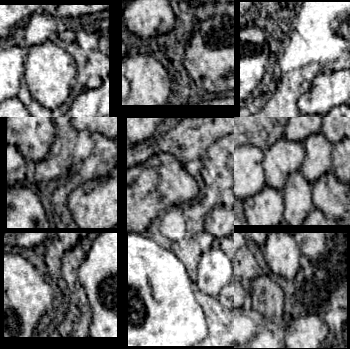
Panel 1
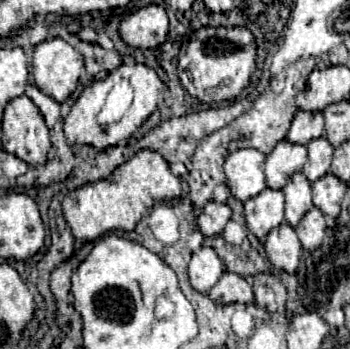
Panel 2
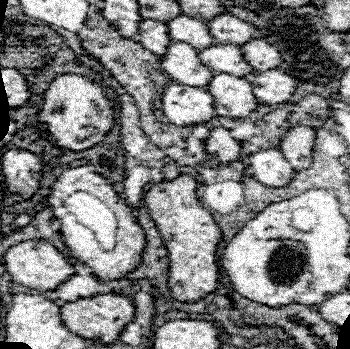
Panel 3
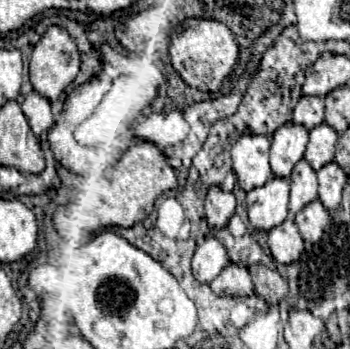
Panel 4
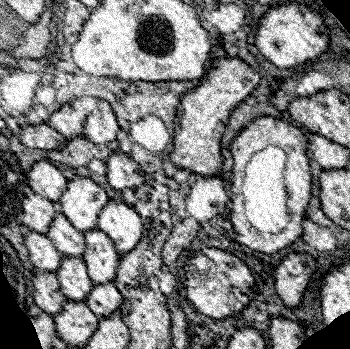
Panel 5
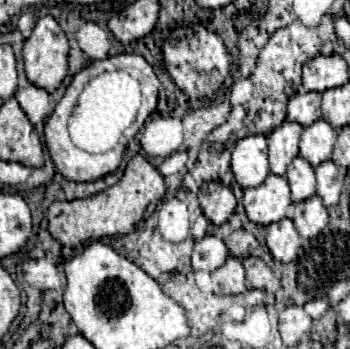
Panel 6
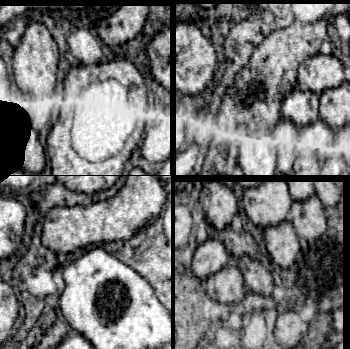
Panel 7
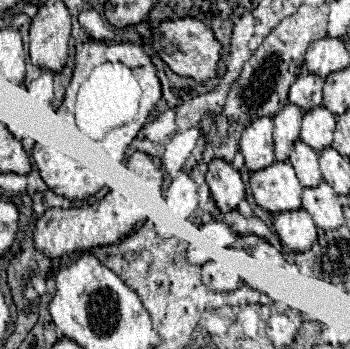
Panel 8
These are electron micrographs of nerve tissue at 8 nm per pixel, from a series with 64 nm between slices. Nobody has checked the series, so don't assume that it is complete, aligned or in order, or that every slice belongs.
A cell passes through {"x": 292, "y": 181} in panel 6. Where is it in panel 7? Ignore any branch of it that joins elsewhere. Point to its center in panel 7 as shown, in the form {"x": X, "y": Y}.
{"x": 307, "y": 169}

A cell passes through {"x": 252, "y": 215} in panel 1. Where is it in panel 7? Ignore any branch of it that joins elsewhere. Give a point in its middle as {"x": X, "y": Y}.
{"x": 269, "y": 204}

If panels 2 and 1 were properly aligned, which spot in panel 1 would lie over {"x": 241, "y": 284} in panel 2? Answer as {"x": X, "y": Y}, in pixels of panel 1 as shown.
{"x": 238, "y": 285}

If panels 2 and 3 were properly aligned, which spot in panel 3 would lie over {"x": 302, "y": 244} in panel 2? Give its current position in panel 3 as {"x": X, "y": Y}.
{"x": 278, "y": 67}

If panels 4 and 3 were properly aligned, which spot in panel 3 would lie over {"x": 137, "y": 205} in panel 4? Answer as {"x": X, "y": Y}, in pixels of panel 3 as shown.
{"x": 202, "y": 224}

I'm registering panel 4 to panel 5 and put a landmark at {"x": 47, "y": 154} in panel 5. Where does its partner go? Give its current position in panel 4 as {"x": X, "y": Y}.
{"x": 271, "y": 262}

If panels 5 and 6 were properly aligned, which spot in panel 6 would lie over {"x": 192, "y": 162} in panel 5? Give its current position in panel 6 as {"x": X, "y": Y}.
{"x": 154, "y": 175}

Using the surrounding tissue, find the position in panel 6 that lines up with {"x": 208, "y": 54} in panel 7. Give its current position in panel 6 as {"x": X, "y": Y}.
{"x": 214, "y": 55}

